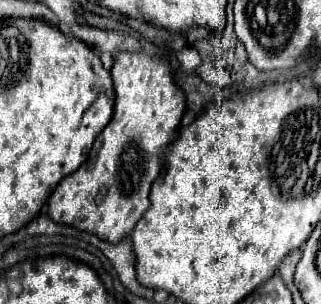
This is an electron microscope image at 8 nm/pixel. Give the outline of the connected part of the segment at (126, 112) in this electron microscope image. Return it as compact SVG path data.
M120 52L114 58L110 72L116 104L110 124L100 132L102 148L94 168L88 172L68 174L68 178L64 178L64 182L60 182L60 186L50 194L48 206L54 222L92 232L106 242L118 242L132 232L138 218L150 206L150 186L160 172L160 160L166 146L176 136L176 128L186 108L186 98L174 84L170 66L162 58L142 52Z

